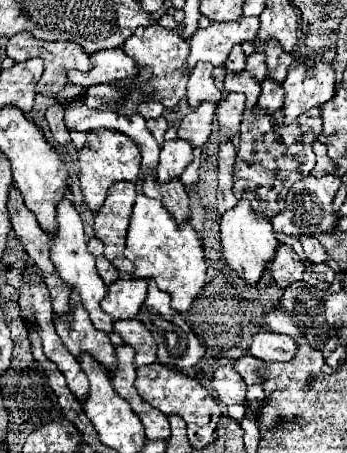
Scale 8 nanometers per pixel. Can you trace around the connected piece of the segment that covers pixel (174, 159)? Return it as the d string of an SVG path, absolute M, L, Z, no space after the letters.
M181 138L165 142L161 146L161 158L157 166L157 180L171 180L173 176L181 176L187 164L193 160L193 146Z

